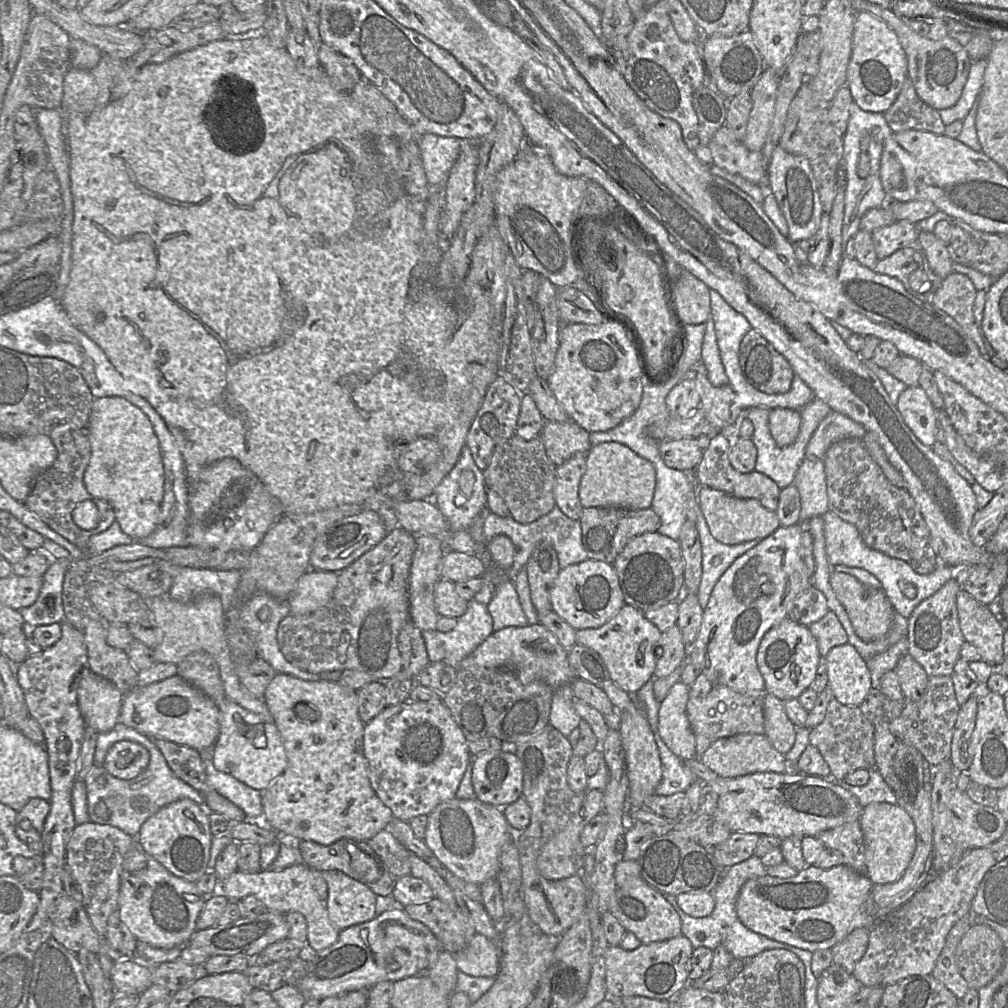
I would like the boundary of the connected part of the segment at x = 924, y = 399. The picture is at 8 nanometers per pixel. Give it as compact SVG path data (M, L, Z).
M920 385L907 386L899 395L896 407L915 436L932 447L938 429L935 407Z

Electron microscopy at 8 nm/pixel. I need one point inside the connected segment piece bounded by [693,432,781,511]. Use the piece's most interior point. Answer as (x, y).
(715, 471)

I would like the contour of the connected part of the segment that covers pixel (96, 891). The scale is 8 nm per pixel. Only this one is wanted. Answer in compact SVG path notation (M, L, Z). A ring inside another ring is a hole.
M88 822L75 826L67 844L66 864L81 889L82 904L100 937L106 938L108 918L118 911L121 866L135 839L116 827Z

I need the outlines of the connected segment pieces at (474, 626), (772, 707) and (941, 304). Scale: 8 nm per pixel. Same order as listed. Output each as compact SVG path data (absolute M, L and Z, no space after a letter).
M472 599L451 631L425 631L423 639L430 662L441 661L458 670L460 662L493 632L493 620L487 605Z
M773 694L764 696L765 735L778 752L788 753L796 739L797 727L786 714L784 702Z
M950 273L931 297L931 303L953 318L963 331L975 342L980 353L986 353L973 314L973 304L977 290L973 282L964 274Z

